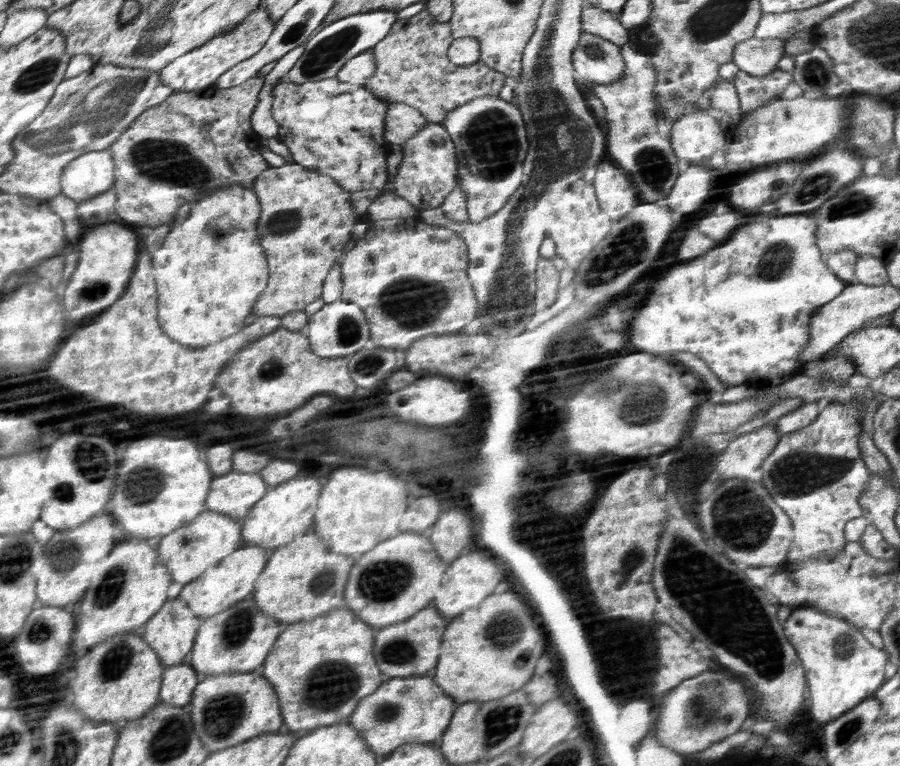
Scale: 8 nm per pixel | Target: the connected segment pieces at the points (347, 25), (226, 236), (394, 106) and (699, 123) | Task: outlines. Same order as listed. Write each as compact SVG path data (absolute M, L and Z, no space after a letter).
M370 10L357 13L350 17L340 18L331 26L326 26L304 46L302 56L296 61L293 68L283 77L284 82L302 84L335 78L345 64L360 53L372 49L385 40L392 30L399 24L395 10Z
M230 184L195 204L190 216L175 226L160 252L154 254L154 270L158 270L161 323L166 333L184 345L200 348L241 332L240 324L250 316L252 304L257 304L268 285L269 272L266 254L258 238L261 204L254 190Z
M386 101L386 103L388 103L388 112L386 112L384 137L391 146L406 143L414 134L421 132L422 128L430 124L416 107L402 102Z
M700 108L678 118L671 129L671 148L677 158L703 165L718 150L723 150L727 138L720 123L720 114Z

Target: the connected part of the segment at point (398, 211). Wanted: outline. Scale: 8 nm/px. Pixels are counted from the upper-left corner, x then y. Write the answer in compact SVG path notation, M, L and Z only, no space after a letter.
M392 190L378 196L368 207L366 216L371 222L382 219L412 218L415 212L410 202Z

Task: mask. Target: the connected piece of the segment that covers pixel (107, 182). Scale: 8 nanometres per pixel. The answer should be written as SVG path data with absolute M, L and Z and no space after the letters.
M114 150L94 151L78 157L62 177L63 193L79 203L112 190L118 180Z

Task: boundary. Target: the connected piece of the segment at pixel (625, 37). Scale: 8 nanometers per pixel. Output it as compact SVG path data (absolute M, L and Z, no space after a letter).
M586 5L581 14L581 27L586 34L610 40L621 48L629 41L629 30L622 27L610 10L601 6Z

